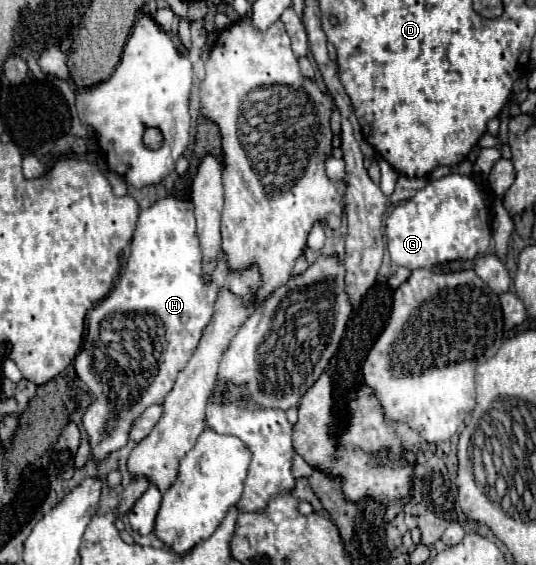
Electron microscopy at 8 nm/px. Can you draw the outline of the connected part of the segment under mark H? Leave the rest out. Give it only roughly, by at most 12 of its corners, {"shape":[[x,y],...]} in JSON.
{"shape":[[191,201],[141,211],[113,291],[87,313],[77,377],[91,455],[163,403],[223,287],[203,281]]}

